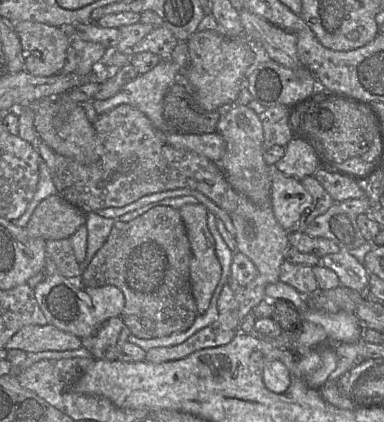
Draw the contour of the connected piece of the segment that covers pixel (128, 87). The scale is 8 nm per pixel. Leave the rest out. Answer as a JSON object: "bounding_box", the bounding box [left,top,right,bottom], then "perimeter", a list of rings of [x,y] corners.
{"bounding_box":[92,41,188,134],"perimeter":[[[179,41],[172,52],[170,60],[161,61],[149,72],[139,75],[135,80],[126,84],[115,96],[105,100],[92,101],[95,111],[98,114],[103,114],[121,104],[128,104],[141,111],[160,131],[164,133],[175,132],[179,134],[186,134],[176,130],[164,118],[164,97],[174,83],[179,80],[184,80],[187,65],[188,44],[185,41]]]}

